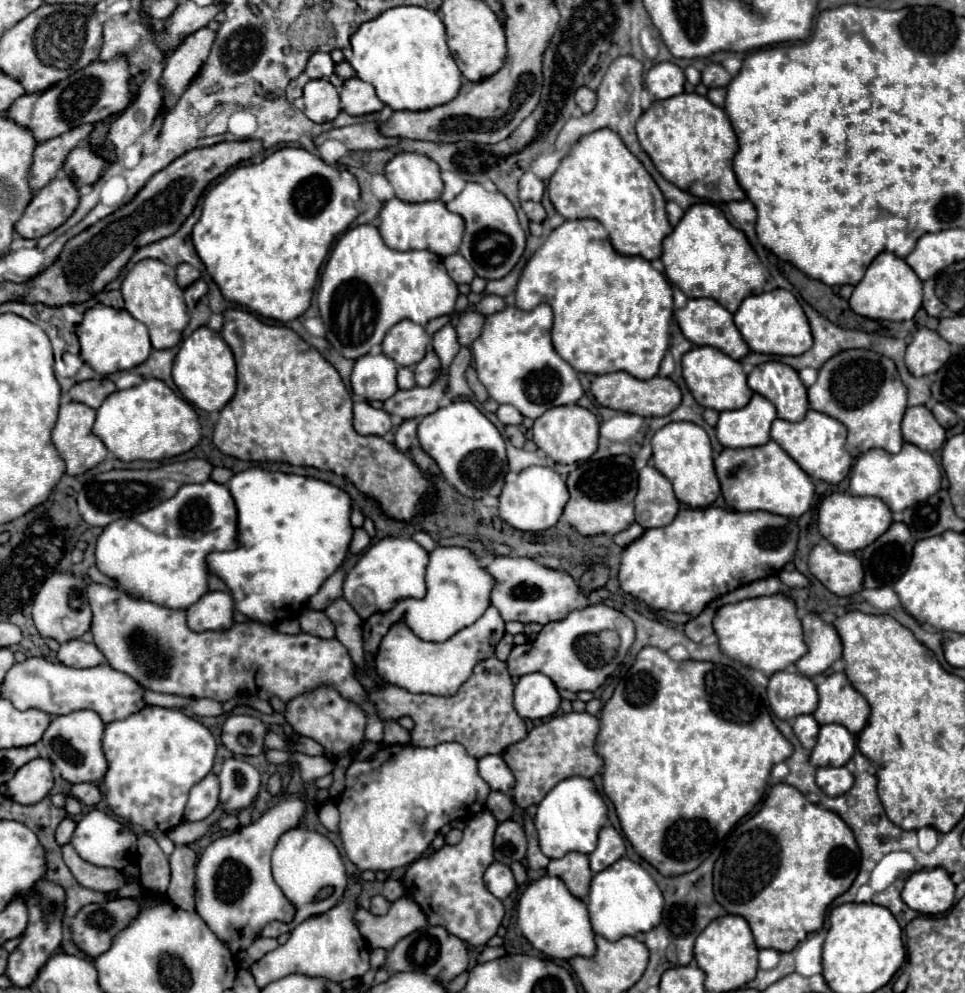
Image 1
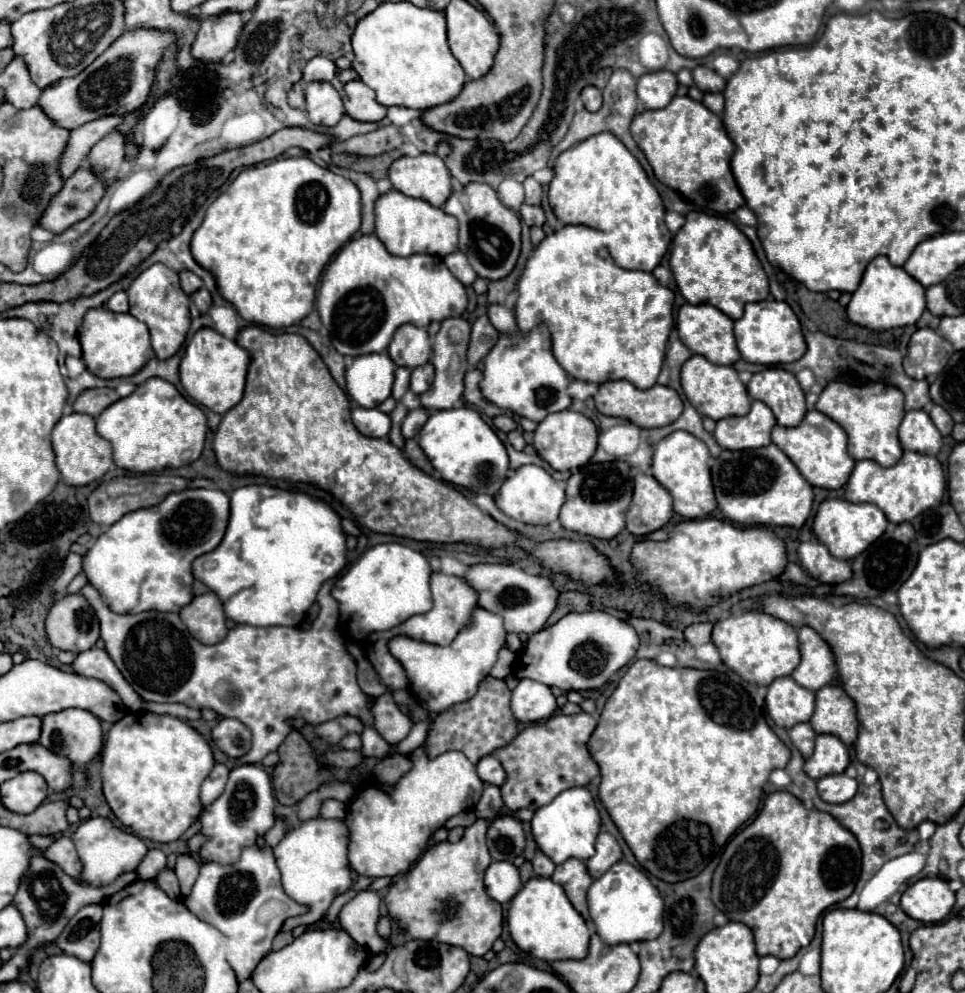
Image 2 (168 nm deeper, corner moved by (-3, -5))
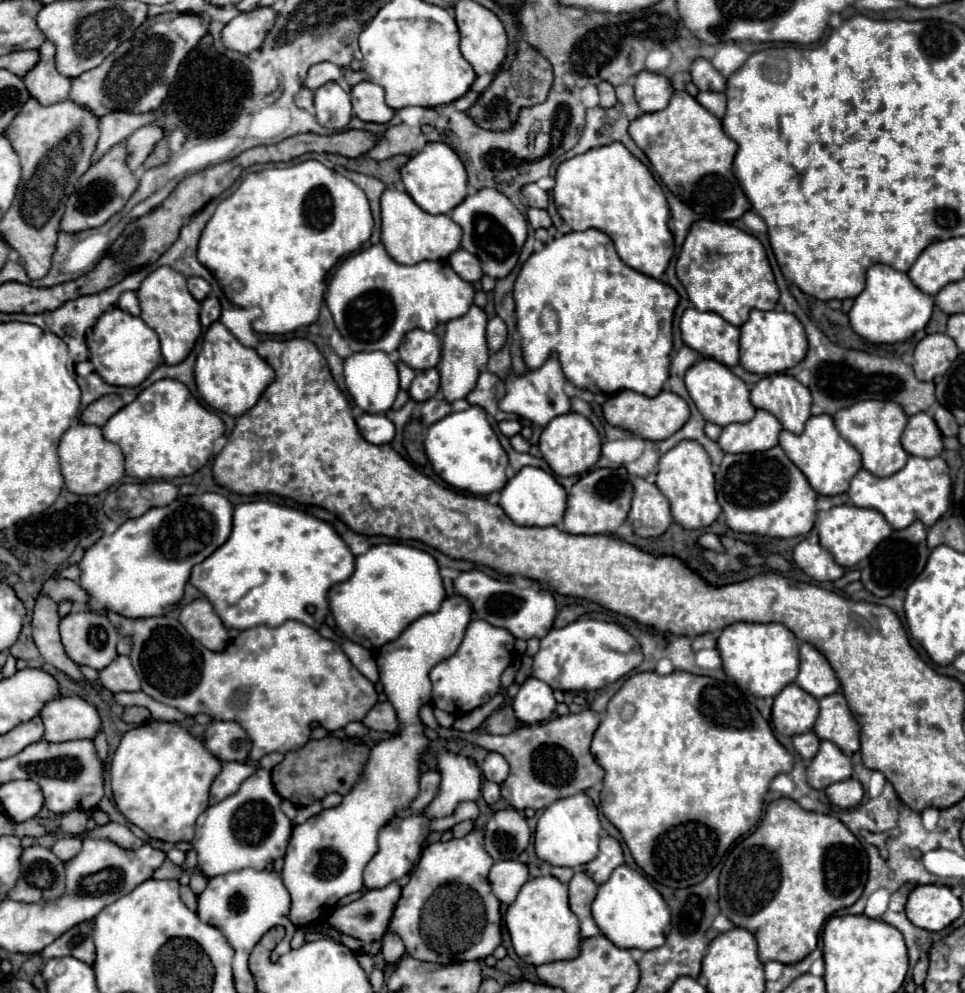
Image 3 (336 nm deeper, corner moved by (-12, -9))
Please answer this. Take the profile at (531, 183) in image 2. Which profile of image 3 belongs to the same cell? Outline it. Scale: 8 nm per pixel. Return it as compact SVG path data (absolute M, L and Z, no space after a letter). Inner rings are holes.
M529 183L529 185L525 185L525 193L527 193L527 199L529 199L529 207L547 209L549 195L547 195L537 183Z

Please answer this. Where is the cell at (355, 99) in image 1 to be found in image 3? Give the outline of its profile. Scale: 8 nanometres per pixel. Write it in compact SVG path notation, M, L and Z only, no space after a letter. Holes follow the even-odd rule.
M361 81L351 89L351 103L353 113L361 121L389 123L395 115L395 111L385 103L385 91L371 81Z

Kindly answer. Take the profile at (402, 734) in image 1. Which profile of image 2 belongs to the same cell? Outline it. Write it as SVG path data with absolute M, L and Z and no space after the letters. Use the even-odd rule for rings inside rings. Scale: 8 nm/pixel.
M384 693L374 701L372 717L374 717L374 729L388 743L400 743L412 727L410 717L400 711L396 701L392 699L392 693Z

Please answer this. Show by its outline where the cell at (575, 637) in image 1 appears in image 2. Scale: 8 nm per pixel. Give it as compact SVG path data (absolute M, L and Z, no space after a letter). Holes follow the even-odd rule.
M604 611L568 613L558 623L530 635L520 663L514 671L518 679L534 679L562 691L586 691L602 687L612 673L628 665L636 655L638 635L632 625Z

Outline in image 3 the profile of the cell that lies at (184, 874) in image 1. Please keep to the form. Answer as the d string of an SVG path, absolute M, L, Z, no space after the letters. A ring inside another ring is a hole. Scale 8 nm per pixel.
M195 871L195 873L191 875L191 883L189 883L191 891L193 891L195 895L199 895L199 893L205 889L205 885L207 885L207 877L205 877L201 871Z

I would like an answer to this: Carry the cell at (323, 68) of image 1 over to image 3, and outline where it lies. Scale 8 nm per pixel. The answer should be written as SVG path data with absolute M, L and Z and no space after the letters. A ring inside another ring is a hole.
M325 61L325 63L317 63L309 69L309 75L303 81L303 85L307 89L317 89L317 87L329 83L329 81L339 81L339 77L341 77L341 67Z

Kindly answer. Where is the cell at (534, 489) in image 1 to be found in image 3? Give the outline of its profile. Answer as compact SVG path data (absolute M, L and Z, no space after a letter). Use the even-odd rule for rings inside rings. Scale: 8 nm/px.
M523 467L515 477L511 477L501 491L499 505L507 513L507 517L515 525L527 525L527 527L551 527L561 525L567 505L567 493L565 489L555 481L555 477L543 469L537 467Z

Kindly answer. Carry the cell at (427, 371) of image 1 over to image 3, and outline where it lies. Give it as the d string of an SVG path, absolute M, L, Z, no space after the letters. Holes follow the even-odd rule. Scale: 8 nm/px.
M427 369L427 371L417 371L417 377L413 379L409 387L411 399L423 403L427 399L437 397L439 393L439 371L437 369Z

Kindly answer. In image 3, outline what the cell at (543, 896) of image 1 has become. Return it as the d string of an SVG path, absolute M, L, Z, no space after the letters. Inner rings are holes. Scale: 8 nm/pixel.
M553 875L529 879L521 887L517 899L507 909L505 925L511 933L515 953L531 965L575 959L583 945L581 925L577 915L569 909L569 889Z

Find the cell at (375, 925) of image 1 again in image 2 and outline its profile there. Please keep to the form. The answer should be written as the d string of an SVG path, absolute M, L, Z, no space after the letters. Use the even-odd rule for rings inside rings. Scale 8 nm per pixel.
M366 889L366 891L360 891L356 893L340 911L338 915L338 921L342 925L342 929L362 947L368 947L372 953L380 953L386 949L386 941L376 933L376 923L380 919L380 895L372 889Z

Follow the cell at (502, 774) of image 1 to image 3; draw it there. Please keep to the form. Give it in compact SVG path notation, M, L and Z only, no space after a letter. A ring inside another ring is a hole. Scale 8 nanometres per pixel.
M489 753L481 765L481 771L487 781L501 783L509 775L509 763L499 753Z

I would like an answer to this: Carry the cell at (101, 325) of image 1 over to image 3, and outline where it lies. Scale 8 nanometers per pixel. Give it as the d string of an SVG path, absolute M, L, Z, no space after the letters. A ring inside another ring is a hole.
M117 307L105 311L95 327L87 337L89 359L95 365L95 371L109 383L109 385L123 385L123 387L137 387L143 383L149 373L163 363L161 347L157 333L145 325L141 317L133 317Z

